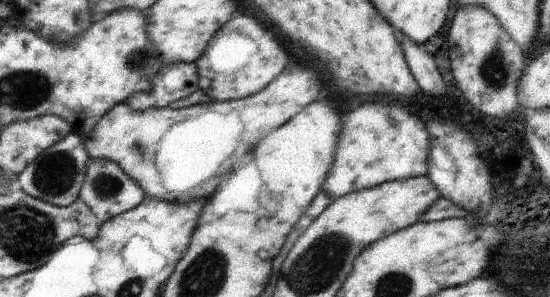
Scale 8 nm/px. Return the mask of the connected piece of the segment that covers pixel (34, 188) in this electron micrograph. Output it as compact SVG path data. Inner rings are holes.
M78 132L66 134L62 140L58 140L48 150L38 154L26 166L24 172L16 176L18 186L21 186L22 190L29 193L30 196L44 200L48 204L60 207L72 204L78 198L78 190L84 180L86 160L88 160L86 149Z

